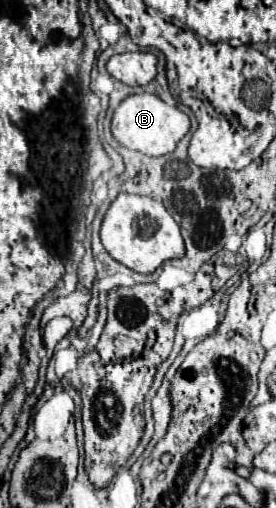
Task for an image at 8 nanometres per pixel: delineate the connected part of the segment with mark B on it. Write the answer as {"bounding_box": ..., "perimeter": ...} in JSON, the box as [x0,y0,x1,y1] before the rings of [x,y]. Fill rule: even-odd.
{"bounding_box":[112,93,190,157],"perimeter":[[[136,93],[126,97],[114,111],[112,117],[112,135],[114,139],[134,151],[140,151],[150,157],[166,155],[174,151],[176,143],[188,133],[190,119],[178,107],[170,107],[158,95],[152,93]]]}

